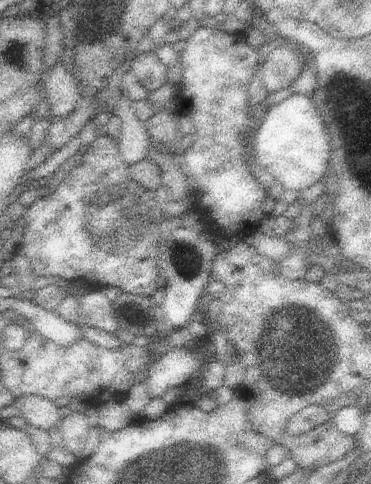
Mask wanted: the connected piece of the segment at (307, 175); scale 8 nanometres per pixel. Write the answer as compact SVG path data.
M294 93L278 102L266 112L262 124L256 130L254 156L258 158L258 164L276 178L284 191L301 193L318 182L324 182L326 172L332 170L330 154L330 134L310 94Z

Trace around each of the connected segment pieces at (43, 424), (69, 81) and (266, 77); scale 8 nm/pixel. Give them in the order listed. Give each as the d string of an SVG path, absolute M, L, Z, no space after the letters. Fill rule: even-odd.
M36 394L22 396L13 403L21 412L21 416L32 426L52 430L54 426L61 426L63 418L60 418L60 408L54 401Z
M56 64L44 80L46 97L52 106L53 115L58 118L70 118L70 114L83 102L72 74L63 64Z
M282 48L273 49L262 66L262 82L268 92L278 92L291 87L306 67L302 64L302 58L294 50Z

